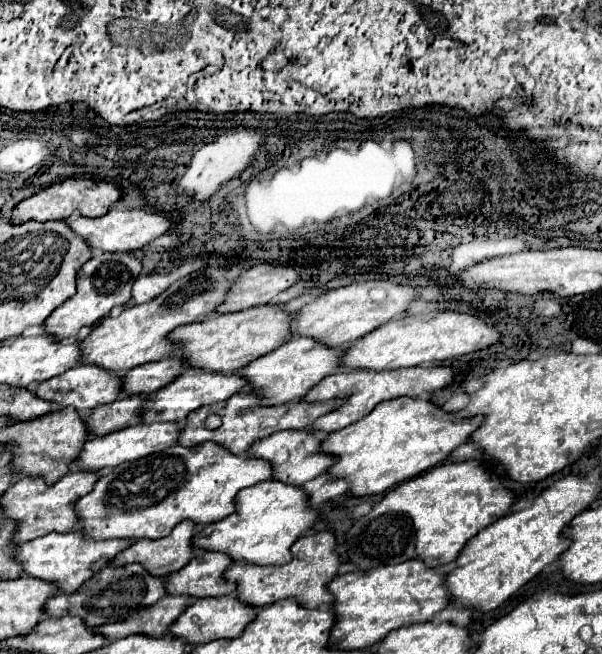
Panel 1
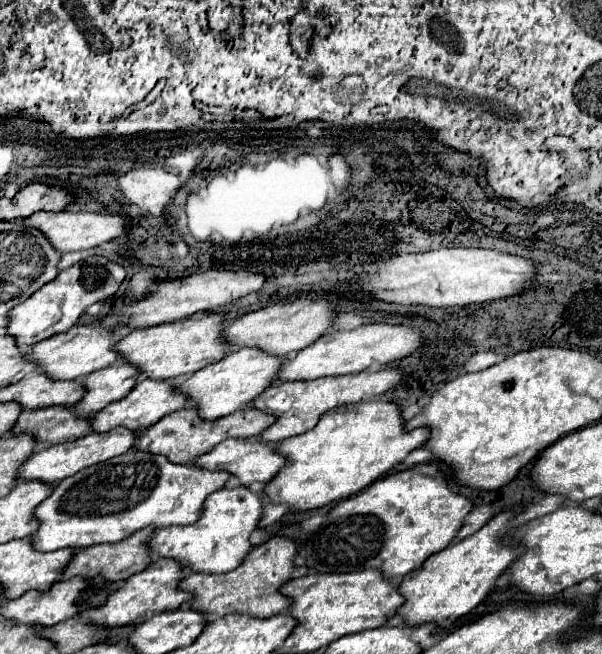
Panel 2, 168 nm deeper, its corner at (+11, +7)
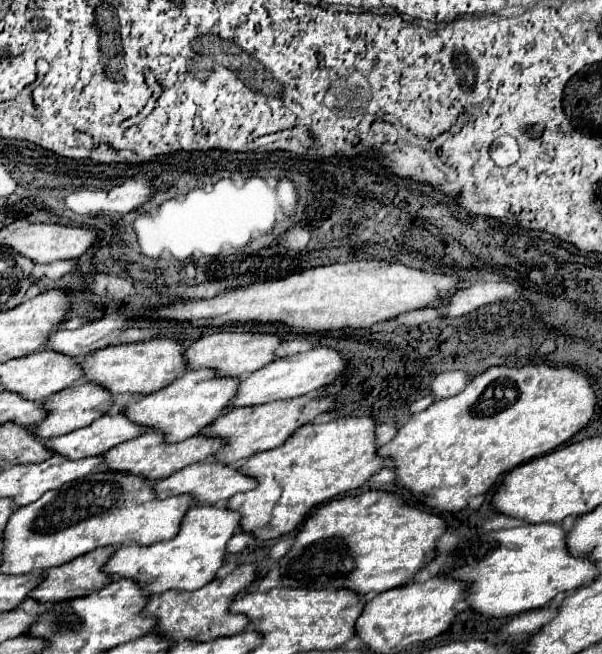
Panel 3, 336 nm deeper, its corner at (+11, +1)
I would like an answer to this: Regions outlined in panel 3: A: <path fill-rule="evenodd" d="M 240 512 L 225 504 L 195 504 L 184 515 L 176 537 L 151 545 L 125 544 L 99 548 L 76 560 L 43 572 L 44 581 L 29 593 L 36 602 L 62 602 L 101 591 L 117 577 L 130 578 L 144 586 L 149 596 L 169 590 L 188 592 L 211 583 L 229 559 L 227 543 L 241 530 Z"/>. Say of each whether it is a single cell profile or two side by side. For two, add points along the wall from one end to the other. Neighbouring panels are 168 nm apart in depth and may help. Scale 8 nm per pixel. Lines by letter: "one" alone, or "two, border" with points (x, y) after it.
A: two, border (118, 547), (103, 567), (114, 578)

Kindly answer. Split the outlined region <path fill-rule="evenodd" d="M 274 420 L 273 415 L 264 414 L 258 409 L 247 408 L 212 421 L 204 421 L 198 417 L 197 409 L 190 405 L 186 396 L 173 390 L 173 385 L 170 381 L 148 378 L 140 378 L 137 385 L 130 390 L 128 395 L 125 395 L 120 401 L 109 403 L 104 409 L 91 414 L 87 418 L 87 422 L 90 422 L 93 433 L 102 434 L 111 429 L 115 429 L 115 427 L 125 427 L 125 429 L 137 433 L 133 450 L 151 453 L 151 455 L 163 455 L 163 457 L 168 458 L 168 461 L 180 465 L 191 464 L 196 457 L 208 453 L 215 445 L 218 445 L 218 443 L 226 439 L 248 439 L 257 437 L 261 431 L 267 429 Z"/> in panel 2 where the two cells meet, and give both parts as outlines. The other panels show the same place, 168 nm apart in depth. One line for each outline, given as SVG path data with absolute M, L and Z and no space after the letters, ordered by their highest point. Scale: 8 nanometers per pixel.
M140 378L128 395L125 395L120 401L109 403L104 409L91 414L87 418L87 422L90 422L93 433L102 434L115 429L115 427L125 427L125 429L137 433L155 425L169 413L185 409L189 405L190 402L186 396L173 390L170 381Z
M189 405L185 409L169 413L146 430L137 432L133 450L151 453L151 455L163 455L174 464L187 465L191 464L196 457L208 453L215 445L226 439L257 437L274 420L273 415L264 414L258 409L247 408L212 421L204 421L198 417L197 409Z

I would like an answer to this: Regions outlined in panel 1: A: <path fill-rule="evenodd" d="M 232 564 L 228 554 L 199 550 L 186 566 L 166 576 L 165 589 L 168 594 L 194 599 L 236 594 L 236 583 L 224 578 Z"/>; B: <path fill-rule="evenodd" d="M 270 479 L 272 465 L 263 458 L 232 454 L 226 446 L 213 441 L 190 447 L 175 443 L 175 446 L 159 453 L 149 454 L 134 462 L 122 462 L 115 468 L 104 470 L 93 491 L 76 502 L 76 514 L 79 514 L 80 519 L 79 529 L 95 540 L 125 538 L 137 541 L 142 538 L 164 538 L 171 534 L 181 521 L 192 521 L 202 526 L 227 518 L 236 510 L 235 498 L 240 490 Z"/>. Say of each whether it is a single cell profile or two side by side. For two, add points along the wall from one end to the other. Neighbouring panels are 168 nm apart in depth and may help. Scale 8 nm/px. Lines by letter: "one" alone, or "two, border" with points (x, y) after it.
A: one
B: one

